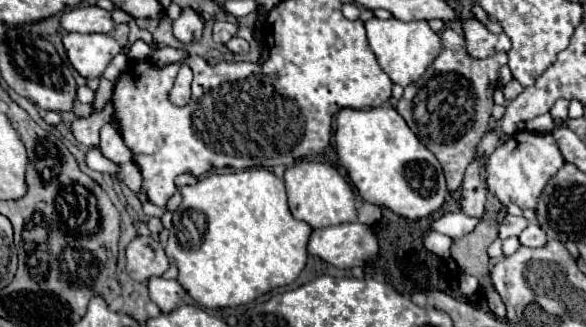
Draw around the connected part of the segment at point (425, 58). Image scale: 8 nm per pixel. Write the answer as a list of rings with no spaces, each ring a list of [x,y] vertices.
[[[371,18],[367,24],[367,38],[369,38],[369,46],[373,50],[373,54],[377,56],[379,66],[383,68],[383,72],[399,86],[409,86],[411,82],[415,82],[425,68],[435,60],[435,56],[441,52],[441,38],[437,32],[433,32],[429,28],[429,24],[425,20],[411,20],[411,22],[403,22],[397,18],[389,18],[389,20],[377,20]]]

